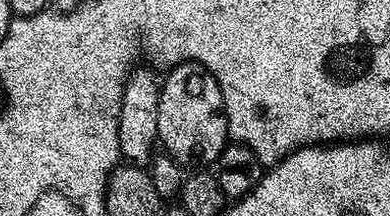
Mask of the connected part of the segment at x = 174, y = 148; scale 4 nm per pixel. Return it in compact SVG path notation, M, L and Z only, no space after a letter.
M182 62L180 66L170 67L166 71L166 74L167 82L165 78L165 81L159 87L159 107L157 108L157 132L159 133L159 142L161 143L162 149L170 154L171 157L177 159L179 165L184 168L207 168L210 167L207 166L210 162L212 164L218 163L221 152L229 144L229 135L227 132L227 113L223 111L223 97L221 96L221 88L217 84L217 80L199 62Z

